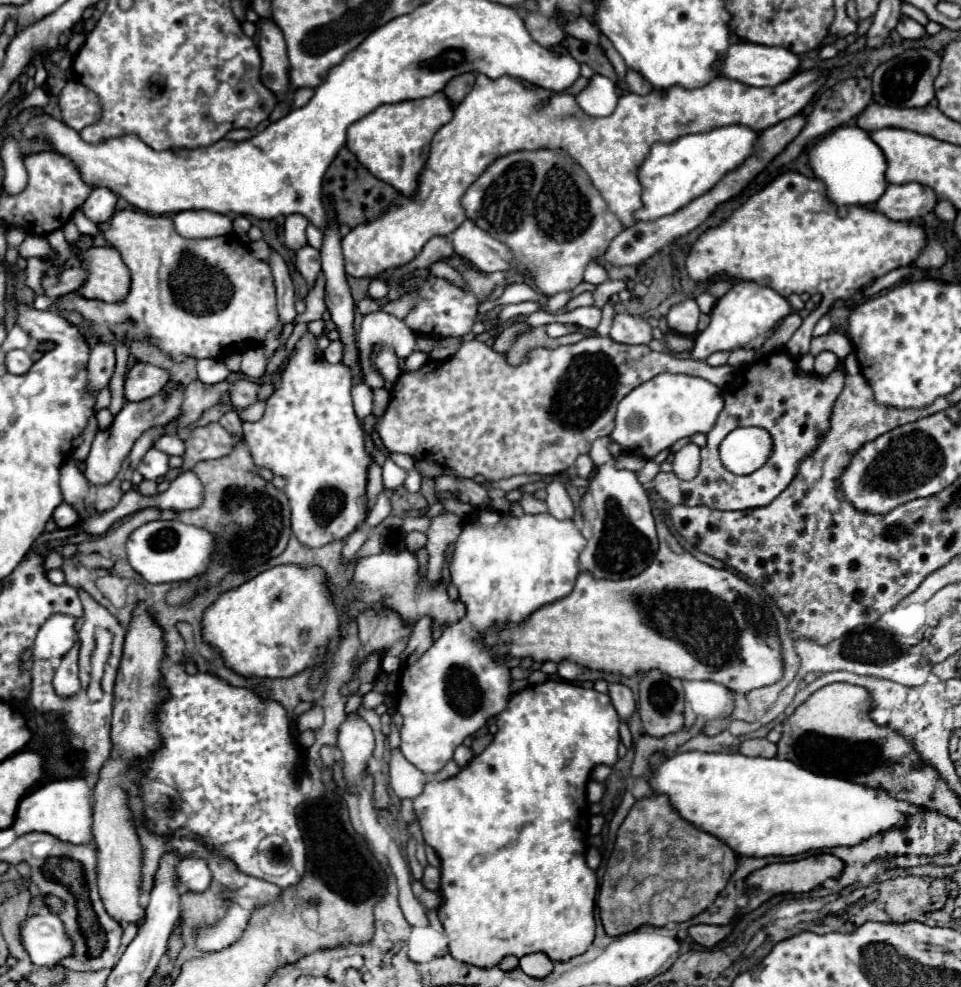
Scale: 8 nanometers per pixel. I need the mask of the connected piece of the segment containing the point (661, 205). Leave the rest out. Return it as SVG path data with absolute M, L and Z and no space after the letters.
M744 124L714 128L704 134L686 134L674 142L652 144L646 160L638 168L638 180L644 188L642 208L634 212L636 220L654 222L688 206L694 198L710 192L728 172L738 170L750 156L756 154L760 132Z

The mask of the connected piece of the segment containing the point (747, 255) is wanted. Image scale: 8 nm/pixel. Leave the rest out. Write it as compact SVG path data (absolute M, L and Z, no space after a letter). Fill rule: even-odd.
M784 172L766 188L750 196L726 222L706 230L686 256L690 278L702 282L712 276L732 276L754 280L774 288L782 296L790 294L822 294L822 316L838 300L852 298L874 278L888 274L894 268L910 266L926 248L928 230L914 222L894 222L876 208L850 206L846 216L838 214L838 206L826 196L826 186L816 178L806 178L798 172Z

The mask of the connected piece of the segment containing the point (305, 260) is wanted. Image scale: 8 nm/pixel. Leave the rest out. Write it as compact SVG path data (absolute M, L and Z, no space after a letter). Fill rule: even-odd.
M312 246L300 248L300 252L296 252L296 268L304 276L308 286L314 286L320 274L320 252Z

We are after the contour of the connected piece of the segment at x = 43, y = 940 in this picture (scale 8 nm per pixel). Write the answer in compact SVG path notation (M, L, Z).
M42 912L24 922L22 944L36 968L52 970L74 954L74 944L62 920L50 912Z

